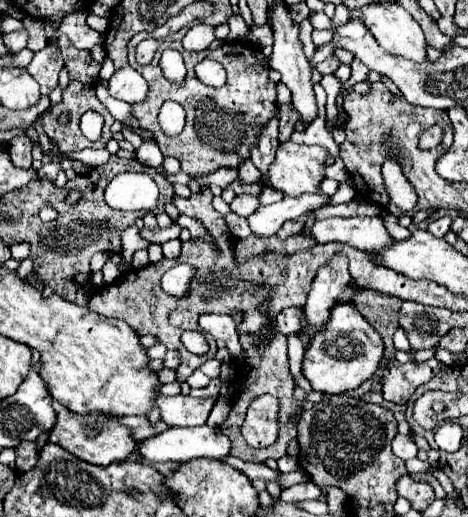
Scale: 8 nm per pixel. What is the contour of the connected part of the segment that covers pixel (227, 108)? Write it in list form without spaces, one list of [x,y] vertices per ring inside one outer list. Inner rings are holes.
[[[131,40],[129,44],[129,66],[133,66],[149,84],[149,92],[143,102],[131,106],[131,114],[141,122],[145,130],[153,132],[155,142],[159,144],[163,156],[173,156],[181,162],[181,170],[189,176],[203,176],[211,174],[221,166],[239,166],[245,158],[249,158],[249,150],[255,144],[255,138],[259,136],[263,124],[271,120],[271,116],[277,112],[277,90],[275,82],[267,78],[269,74],[269,64],[267,58],[261,54],[257,46],[251,44],[225,44],[223,48],[215,50],[201,50],[201,52],[187,52],[183,50],[179,40],[167,40],[159,46],[155,54],[155,66],[139,66],[135,60],[135,48],[139,42]],[[165,48],[175,48],[183,54],[185,66],[187,66],[187,76],[181,84],[169,82],[159,66],[161,52]],[[211,58],[223,64],[227,70],[227,82],[221,88],[211,88],[199,82],[195,76],[195,64]],[[165,100],[175,100],[179,102],[185,112],[187,112],[187,122],[181,134],[177,136],[165,136],[159,122],[157,114],[159,108]]]

